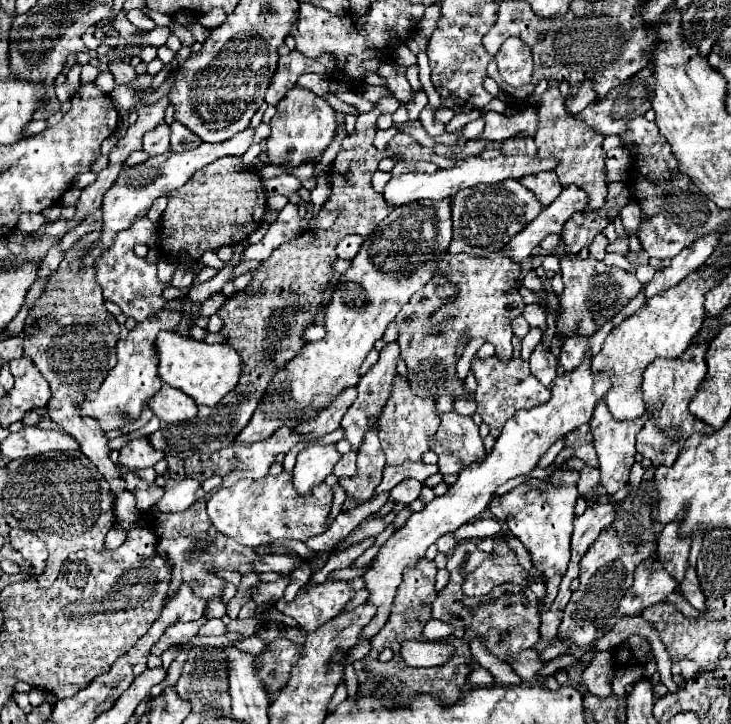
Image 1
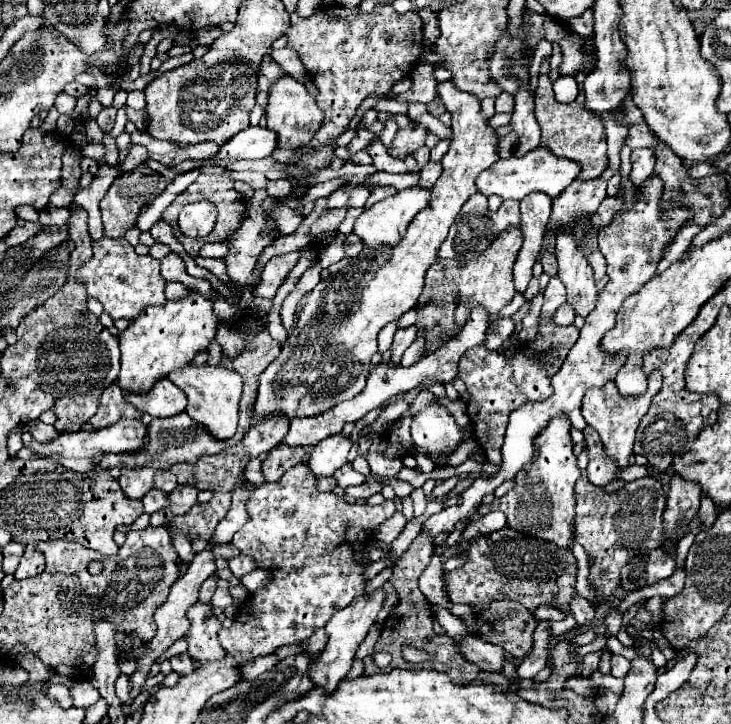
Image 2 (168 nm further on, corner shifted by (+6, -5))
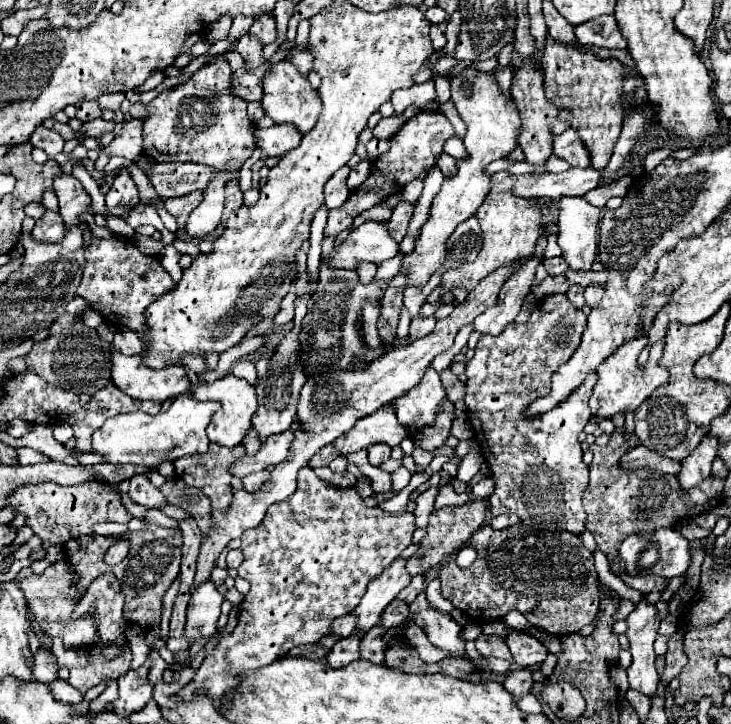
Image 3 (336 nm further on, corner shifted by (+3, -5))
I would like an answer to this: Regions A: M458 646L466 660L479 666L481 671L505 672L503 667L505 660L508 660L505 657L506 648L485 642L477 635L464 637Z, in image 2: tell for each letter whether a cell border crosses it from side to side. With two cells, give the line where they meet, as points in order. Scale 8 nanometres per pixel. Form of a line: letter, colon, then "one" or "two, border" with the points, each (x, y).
A: one

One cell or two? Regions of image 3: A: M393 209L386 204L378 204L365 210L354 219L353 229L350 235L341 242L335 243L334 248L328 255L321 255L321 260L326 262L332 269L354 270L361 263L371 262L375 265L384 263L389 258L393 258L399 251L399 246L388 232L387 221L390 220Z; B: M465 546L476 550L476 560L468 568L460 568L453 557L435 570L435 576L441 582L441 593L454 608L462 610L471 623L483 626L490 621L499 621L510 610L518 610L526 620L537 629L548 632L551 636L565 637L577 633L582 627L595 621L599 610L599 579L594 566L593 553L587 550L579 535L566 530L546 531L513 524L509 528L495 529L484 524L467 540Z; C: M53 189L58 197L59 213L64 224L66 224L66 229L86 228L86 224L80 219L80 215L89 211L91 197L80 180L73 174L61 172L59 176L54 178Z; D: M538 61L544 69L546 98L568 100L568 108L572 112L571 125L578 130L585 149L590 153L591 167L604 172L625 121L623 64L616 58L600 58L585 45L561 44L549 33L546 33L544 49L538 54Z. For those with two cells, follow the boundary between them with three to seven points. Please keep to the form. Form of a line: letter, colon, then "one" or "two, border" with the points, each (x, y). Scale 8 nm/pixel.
A: two, border (386, 222), (366, 220), (353, 227)
B: one
C: one
D: one

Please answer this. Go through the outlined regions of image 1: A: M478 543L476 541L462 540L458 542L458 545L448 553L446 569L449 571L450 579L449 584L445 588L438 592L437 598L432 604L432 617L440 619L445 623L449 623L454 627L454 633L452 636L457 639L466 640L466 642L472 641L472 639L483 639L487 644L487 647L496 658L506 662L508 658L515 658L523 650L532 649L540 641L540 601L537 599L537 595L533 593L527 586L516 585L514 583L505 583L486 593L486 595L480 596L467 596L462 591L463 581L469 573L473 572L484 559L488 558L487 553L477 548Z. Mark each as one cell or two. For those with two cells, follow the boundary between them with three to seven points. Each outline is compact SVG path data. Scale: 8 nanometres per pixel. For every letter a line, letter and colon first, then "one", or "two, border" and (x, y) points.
A: one

